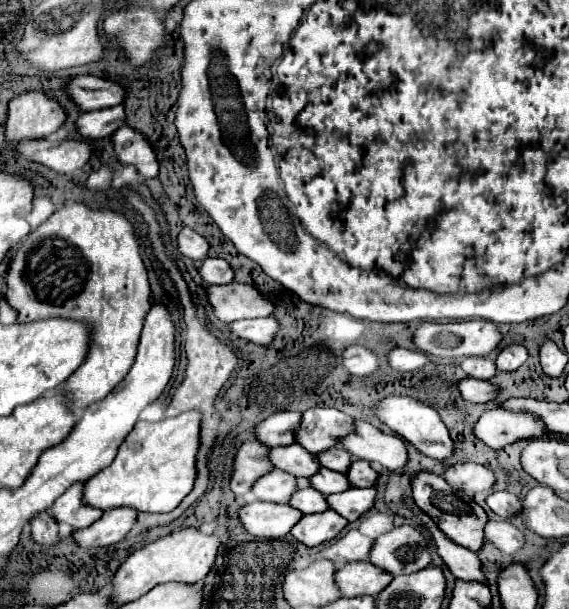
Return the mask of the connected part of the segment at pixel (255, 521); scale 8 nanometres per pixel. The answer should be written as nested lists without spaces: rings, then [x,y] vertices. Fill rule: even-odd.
[[[254,501],[240,509],[240,521],[244,529],[254,537],[278,539],[286,537],[292,527],[302,519],[302,511],[292,505]]]

